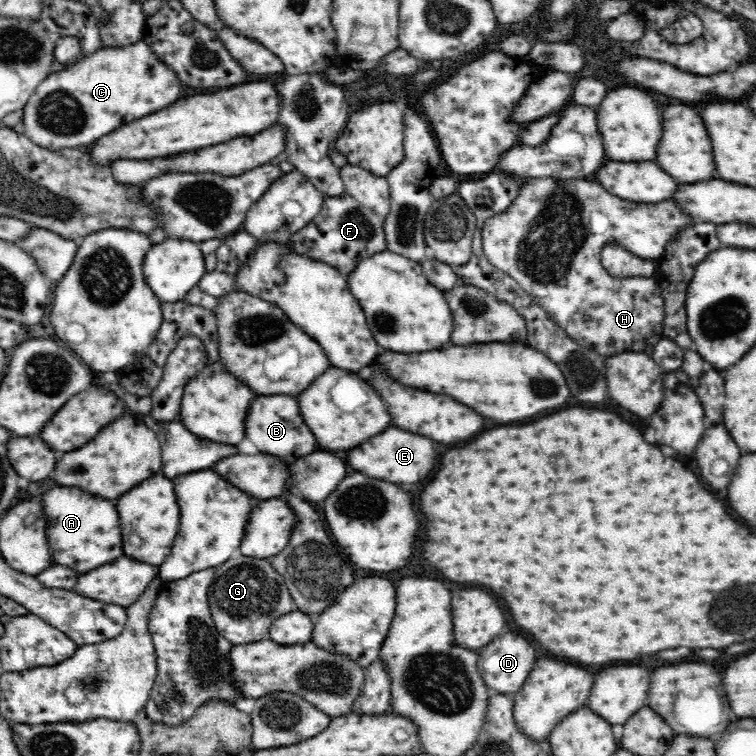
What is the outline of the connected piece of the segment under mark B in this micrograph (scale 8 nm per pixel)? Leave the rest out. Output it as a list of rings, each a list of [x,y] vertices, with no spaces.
[[[278,394],[278,396],[256,396],[254,402],[250,404],[250,414],[246,416],[246,436],[252,440],[260,452],[264,454],[274,454],[282,458],[284,462],[294,462],[300,456],[312,454],[318,450],[318,444],[304,424],[300,410],[298,410],[298,400]]]

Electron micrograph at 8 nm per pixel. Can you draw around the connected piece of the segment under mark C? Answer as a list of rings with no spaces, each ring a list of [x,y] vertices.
[[[136,41],[121,47],[101,47],[91,55],[84,56],[60,71],[50,73],[30,95],[24,106],[20,131],[34,144],[46,149],[74,149],[76,146],[94,144],[98,138],[113,133],[118,127],[144,118],[148,114],[166,108],[180,99],[178,75],[144,41]]]

